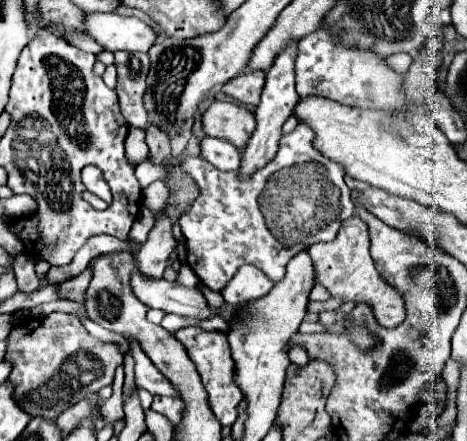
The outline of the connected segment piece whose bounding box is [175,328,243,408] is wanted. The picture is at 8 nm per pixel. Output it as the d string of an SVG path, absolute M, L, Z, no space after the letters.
M181 328L177 330L177 340L185 346L189 358L193 360L205 390L209 392L211 408L237 408L243 400L241 390L233 382L233 358L229 354L229 342L225 334L219 332L203 332L201 328Z

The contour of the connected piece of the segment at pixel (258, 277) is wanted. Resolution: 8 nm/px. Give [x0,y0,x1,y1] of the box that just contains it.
[221,266,273,302]

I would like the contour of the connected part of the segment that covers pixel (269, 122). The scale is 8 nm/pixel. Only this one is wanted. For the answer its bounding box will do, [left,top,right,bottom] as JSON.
[239,42,299,178]

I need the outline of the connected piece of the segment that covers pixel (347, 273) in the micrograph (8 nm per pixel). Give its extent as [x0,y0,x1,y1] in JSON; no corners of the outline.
[309,214,405,328]

